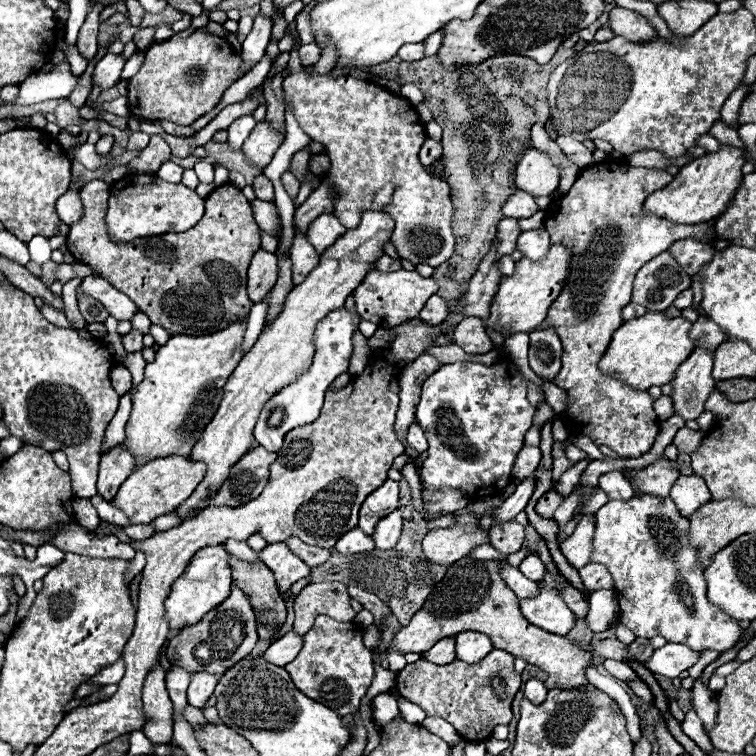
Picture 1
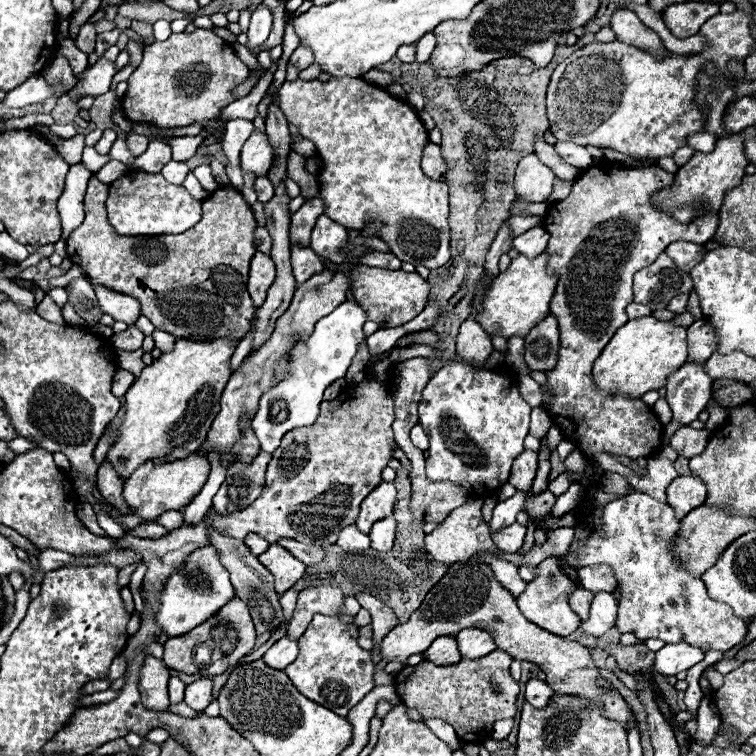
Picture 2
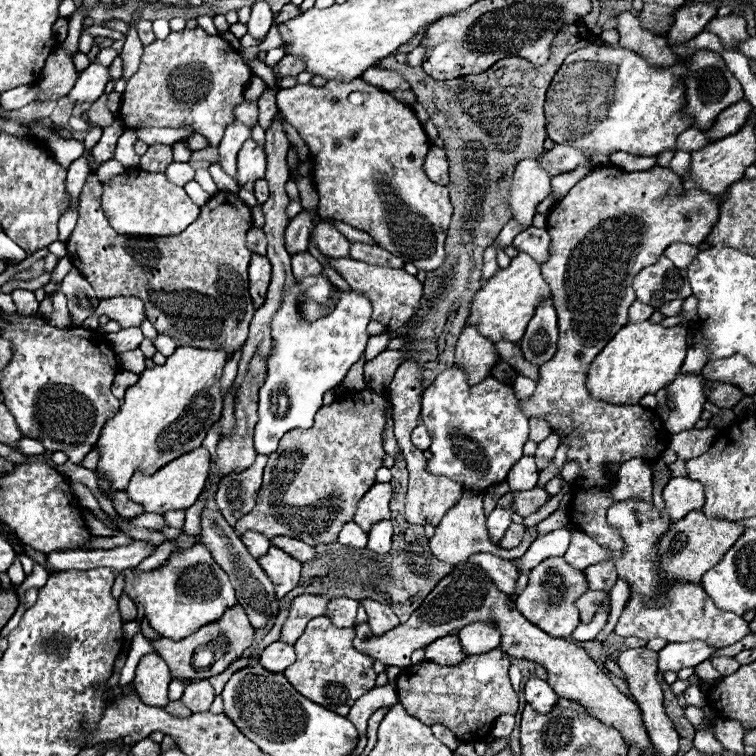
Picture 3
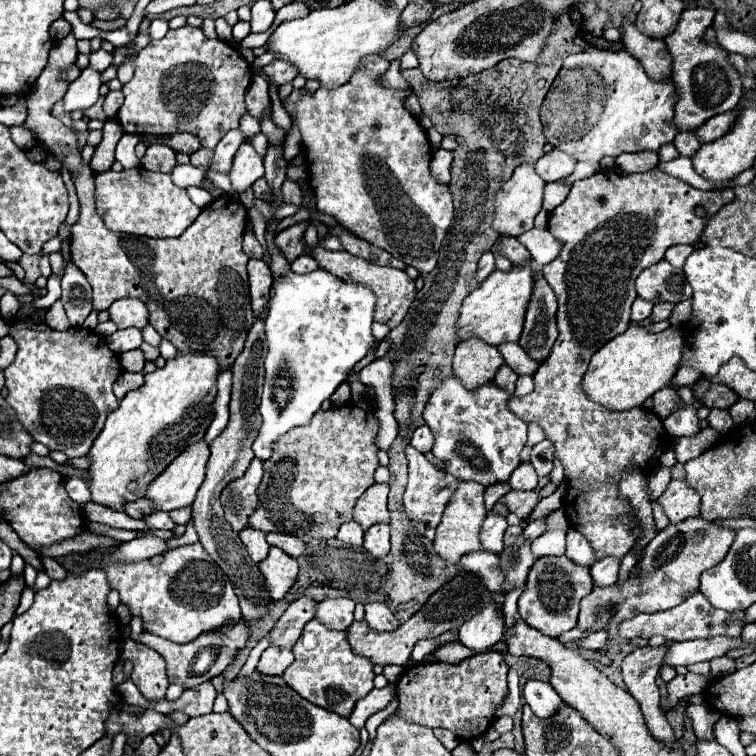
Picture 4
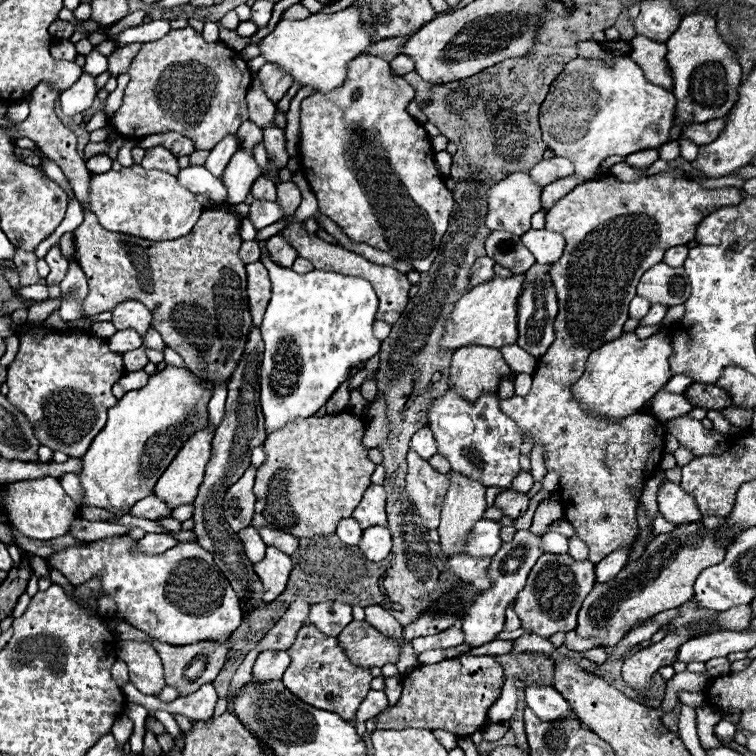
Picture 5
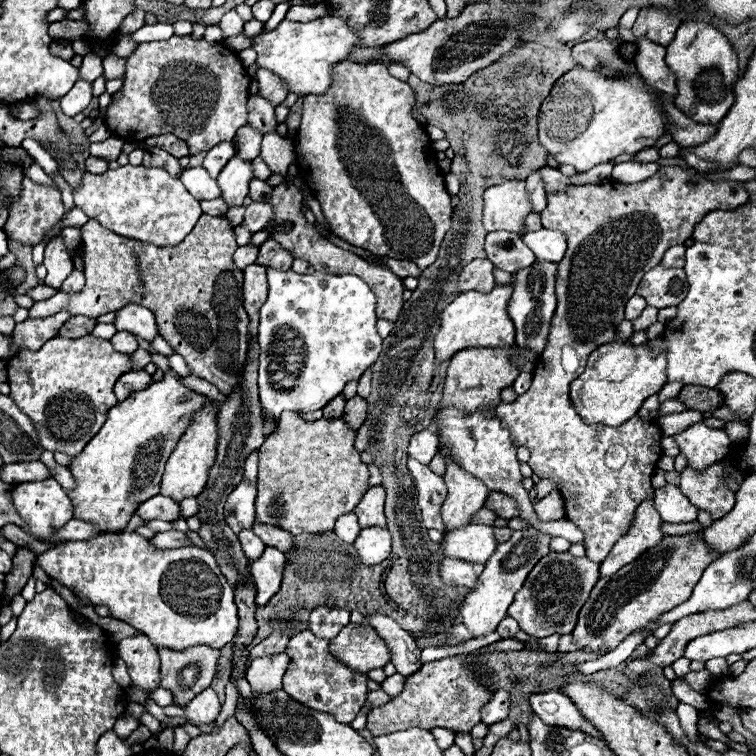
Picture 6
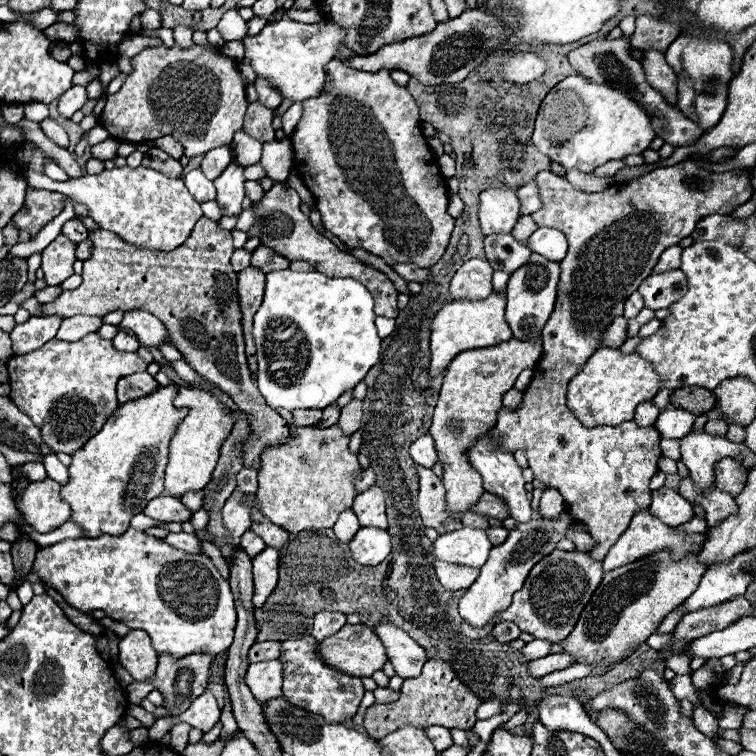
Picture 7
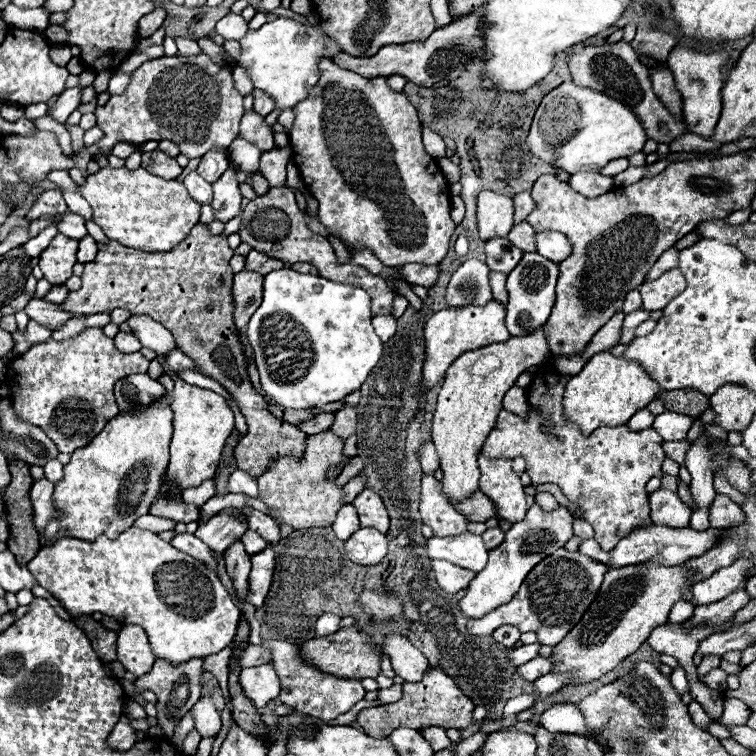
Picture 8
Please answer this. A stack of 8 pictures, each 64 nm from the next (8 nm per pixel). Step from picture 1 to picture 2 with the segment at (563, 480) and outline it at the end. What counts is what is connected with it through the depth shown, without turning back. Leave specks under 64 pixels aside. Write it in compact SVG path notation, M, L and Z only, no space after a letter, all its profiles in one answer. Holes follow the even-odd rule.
M564 472L554 480L549 482L548 490L552 492L555 496L560 496L568 490L573 482L574 481L572 477Z

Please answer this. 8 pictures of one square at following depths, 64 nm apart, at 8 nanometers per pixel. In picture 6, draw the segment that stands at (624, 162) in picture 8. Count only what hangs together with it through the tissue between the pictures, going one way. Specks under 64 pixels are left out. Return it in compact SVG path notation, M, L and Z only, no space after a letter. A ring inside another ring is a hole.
M604 163L593 167L588 172L578 173L578 176L572 178L572 184L582 186L582 184L596 184L603 180L609 180L614 166L613 163Z

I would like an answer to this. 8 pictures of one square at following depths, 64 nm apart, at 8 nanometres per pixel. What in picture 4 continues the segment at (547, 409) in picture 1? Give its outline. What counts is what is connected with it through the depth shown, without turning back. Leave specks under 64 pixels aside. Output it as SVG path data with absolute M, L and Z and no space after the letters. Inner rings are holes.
M528 424L528 434L527 434L527 441L526 446L533 447L538 442L544 440L545 434L542 428L537 424Z

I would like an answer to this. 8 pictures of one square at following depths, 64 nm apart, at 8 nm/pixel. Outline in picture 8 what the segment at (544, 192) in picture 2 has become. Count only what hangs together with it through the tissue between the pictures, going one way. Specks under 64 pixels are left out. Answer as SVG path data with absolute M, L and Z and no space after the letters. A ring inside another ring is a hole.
M484 190L478 194L478 230L480 240L506 238L512 230L514 202L508 196L496 194L492 190Z

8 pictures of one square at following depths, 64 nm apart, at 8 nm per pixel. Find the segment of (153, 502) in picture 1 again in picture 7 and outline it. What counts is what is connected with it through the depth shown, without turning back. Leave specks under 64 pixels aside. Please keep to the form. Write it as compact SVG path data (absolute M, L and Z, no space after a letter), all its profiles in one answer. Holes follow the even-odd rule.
M178 384L178 396L174 398L174 406L188 408L188 414L180 420L176 434L170 442L170 462L166 466L164 492L168 496L180 498L184 492L200 490L208 484L208 480L212 480L212 472L220 456L220 444L224 444L234 426L234 414L210 392L182 384Z

